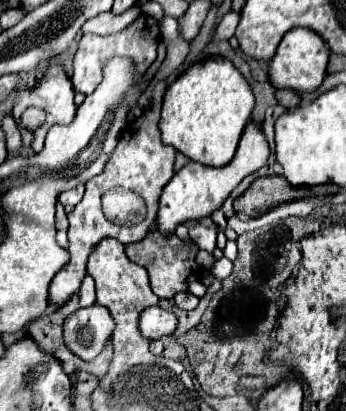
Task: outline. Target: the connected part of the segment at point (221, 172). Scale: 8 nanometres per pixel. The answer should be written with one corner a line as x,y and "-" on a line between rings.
250,121
250,125
244,129
244,135
238,143
238,151
234,155
234,159
224,165
224,167
208,167
208,165
200,165
196,161
188,161
180,171
174,173
174,177
170,179
170,183
164,187
162,197
160,197
160,211
158,211
158,229
166,235
174,233
176,225
192,219
202,219
206,215
212,215
218,207
222,207
224,199
232,193
232,189
250,173
258,171
260,167
266,165
268,161
268,141
266,135
262,131
262,127
254,121

